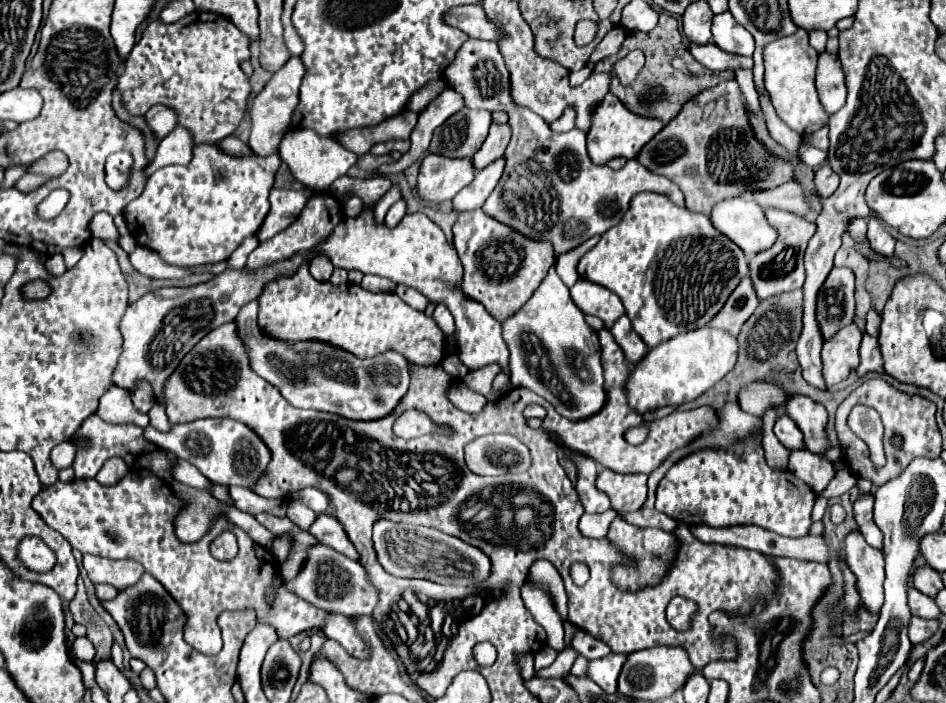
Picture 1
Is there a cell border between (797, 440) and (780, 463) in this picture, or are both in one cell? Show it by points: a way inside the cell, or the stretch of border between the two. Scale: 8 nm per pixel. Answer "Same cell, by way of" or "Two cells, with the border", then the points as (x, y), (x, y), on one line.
Two cells, with the border (780, 412), (780, 415), (777, 417), (774, 426), (774, 431), (776, 436), (778, 437), (778, 440), (780, 440), (780, 442), (788, 450), (791, 451)

